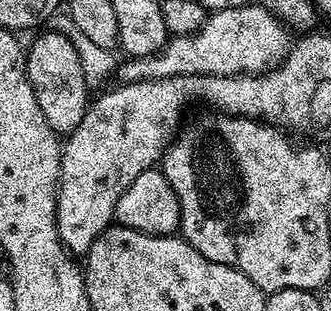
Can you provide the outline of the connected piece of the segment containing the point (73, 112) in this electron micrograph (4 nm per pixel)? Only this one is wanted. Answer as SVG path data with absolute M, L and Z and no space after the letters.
M67 32L44 33L36 37L26 49L28 59L28 81L34 87L34 95L38 99L38 107L42 107L42 115L46 115L46 123L57 135L67 135L82 123L82 115L86 115L90 104L90 90L86 83L86 75L82 75L82 62L74 43Z

